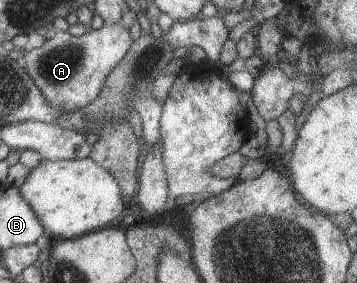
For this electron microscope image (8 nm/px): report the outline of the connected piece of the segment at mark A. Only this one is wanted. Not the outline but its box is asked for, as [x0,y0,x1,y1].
[21,23,132,112]

